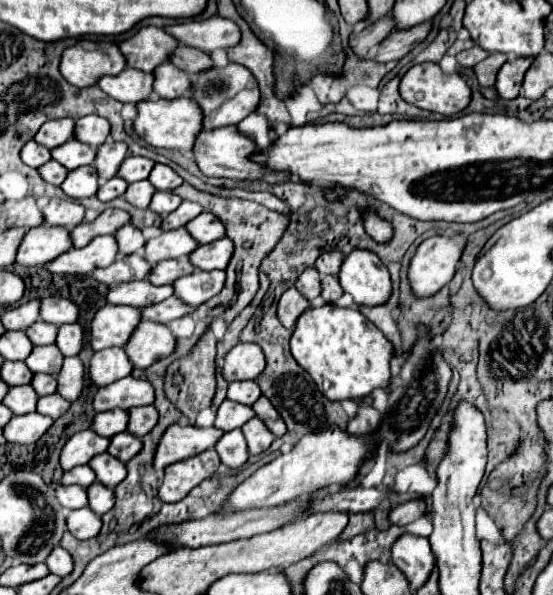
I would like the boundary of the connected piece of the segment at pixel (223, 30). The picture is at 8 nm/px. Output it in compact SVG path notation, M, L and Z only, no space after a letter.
M213 16L209 20L197 20L197 22L189 20L175 26L167 26L165 30L171 36L175 36L179 44L199 48L205 52L213 52L217 48L231 48L241 40L239 26L221 16Z

